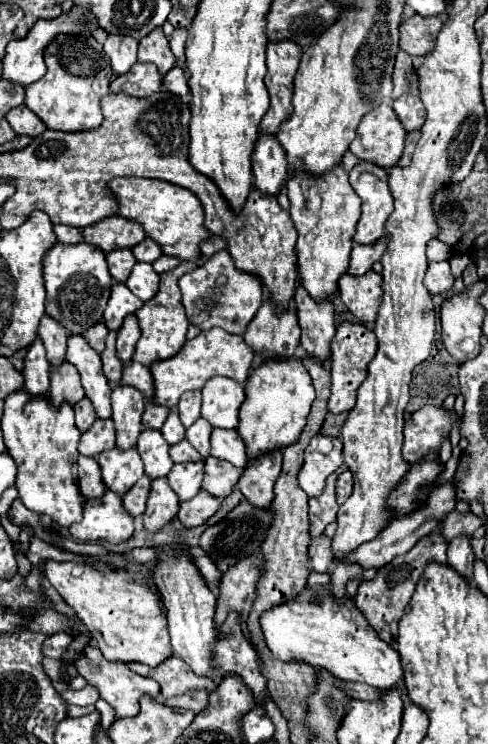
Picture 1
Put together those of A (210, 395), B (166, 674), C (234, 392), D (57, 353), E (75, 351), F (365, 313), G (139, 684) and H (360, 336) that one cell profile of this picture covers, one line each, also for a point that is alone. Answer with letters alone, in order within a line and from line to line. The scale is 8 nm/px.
A C
B
D
E
F
G
H

